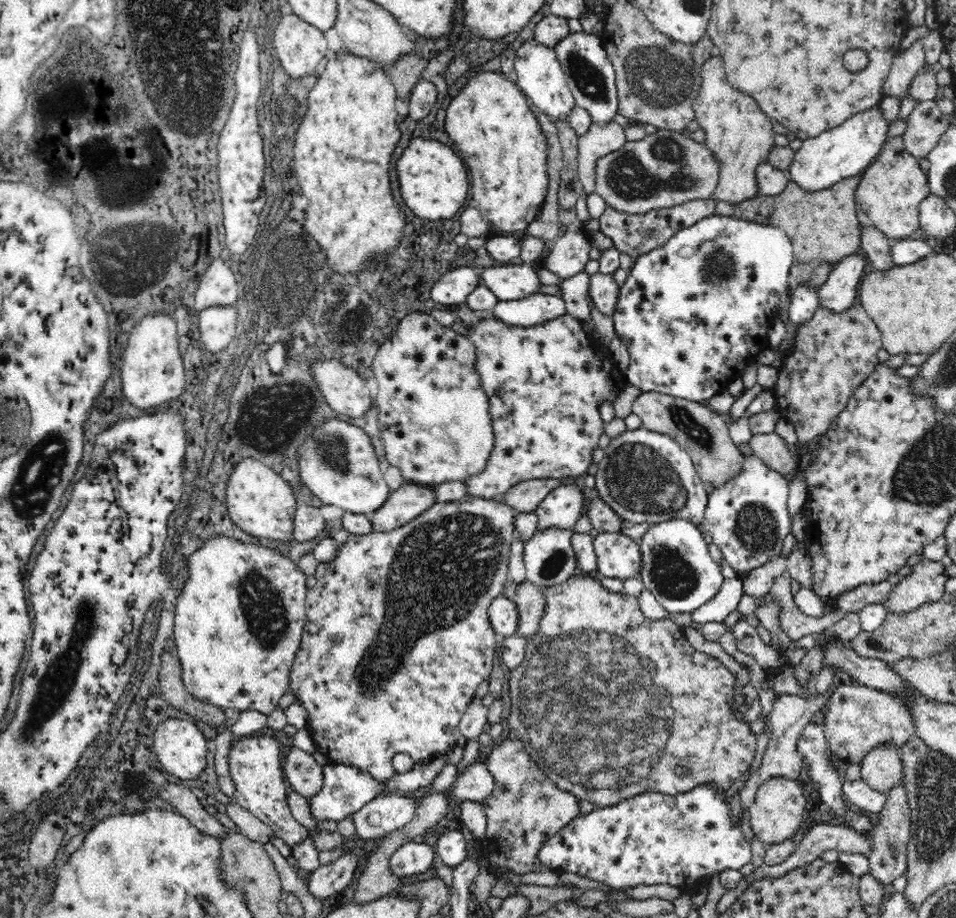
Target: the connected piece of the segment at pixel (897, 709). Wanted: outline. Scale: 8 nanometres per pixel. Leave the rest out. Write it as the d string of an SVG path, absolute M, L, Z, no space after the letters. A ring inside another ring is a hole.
M858 682L854 686L842 684L830 690L828 714L822 726L832 754L850 764L862 764L862 760L882 744L894 744L900 750L908 740L916 738L912 712L908 710L908 700L904 696L868 688Z

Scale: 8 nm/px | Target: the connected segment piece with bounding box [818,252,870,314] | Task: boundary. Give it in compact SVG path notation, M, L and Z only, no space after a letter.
M862 252L840 260L830 272L828 280L818 290L820 308L826 308L828 312L836 312L836 314L852 308L858 296L856 286L860 284L864 272L868 272L868 264L870 260Z

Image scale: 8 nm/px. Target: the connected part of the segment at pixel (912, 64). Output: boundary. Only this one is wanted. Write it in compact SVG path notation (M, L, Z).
M916 40L906 52L898 54L894 64L892 64L892 72L888 76L888 80L884 82L884 96L896 96L896 98L906 98L912 80L920 74L920 70L926 64L926 50L922 40Z

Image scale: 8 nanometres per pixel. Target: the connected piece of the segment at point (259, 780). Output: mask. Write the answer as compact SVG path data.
M248 736L248 738L234 742L228 764L230 764L232 780L236 784L234 802L240 804L242 808L246 808L248 812L252 812L264 824L268 824L272 828L274 836L282 838L290 848L294 848L296 844L304 842L310 836L310 830L306 826L302 826L290 810L290 804L288 804L290 788L286 784L286 776L282 770L280 748L282 748L282 744L270 736Z

